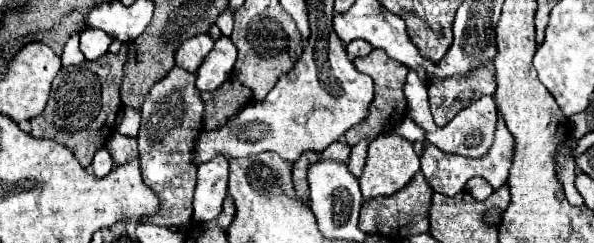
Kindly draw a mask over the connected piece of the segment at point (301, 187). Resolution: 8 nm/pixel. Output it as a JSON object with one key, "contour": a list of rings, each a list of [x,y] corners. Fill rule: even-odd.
{"contour":[[[305,151],[295,163],[293,163],[293,183],[295,183],[295,191],[303,201],[309,201],[309,187],[307,187],[307,169],[311,163],[315,163],[319,159],[317,153],[313,151]]]}

